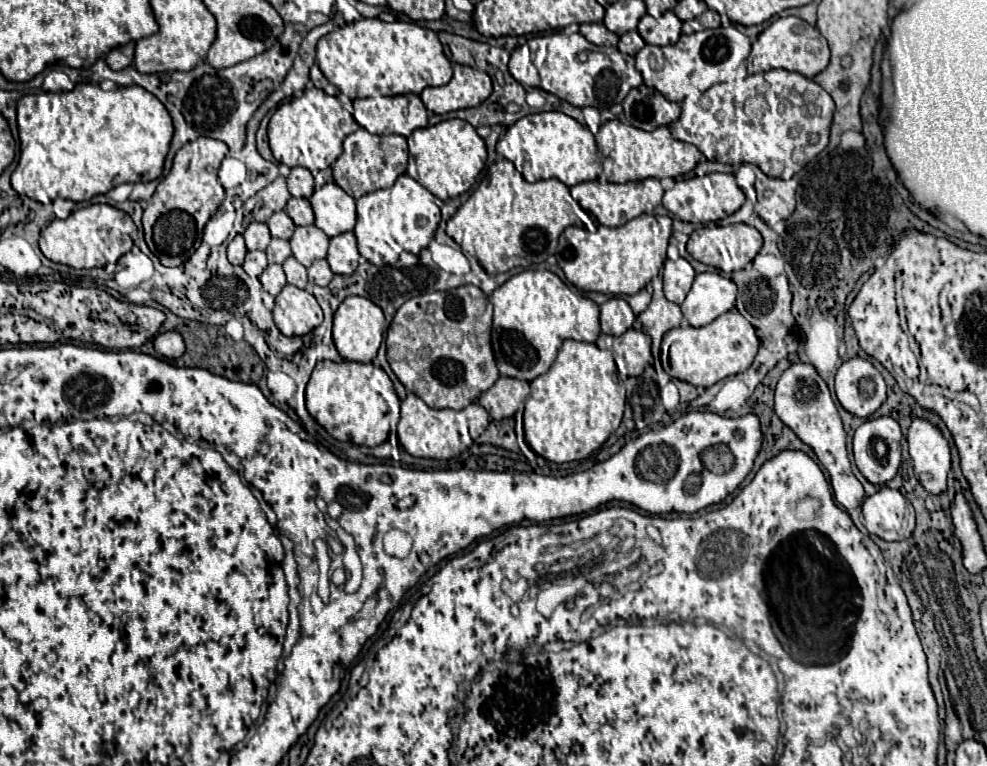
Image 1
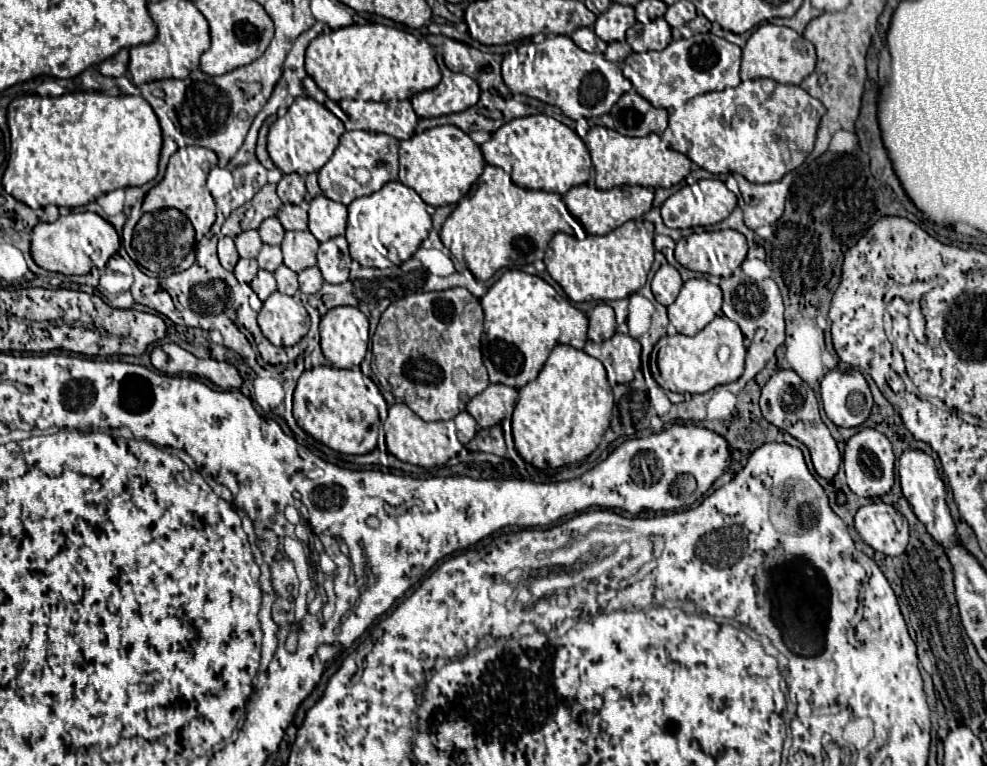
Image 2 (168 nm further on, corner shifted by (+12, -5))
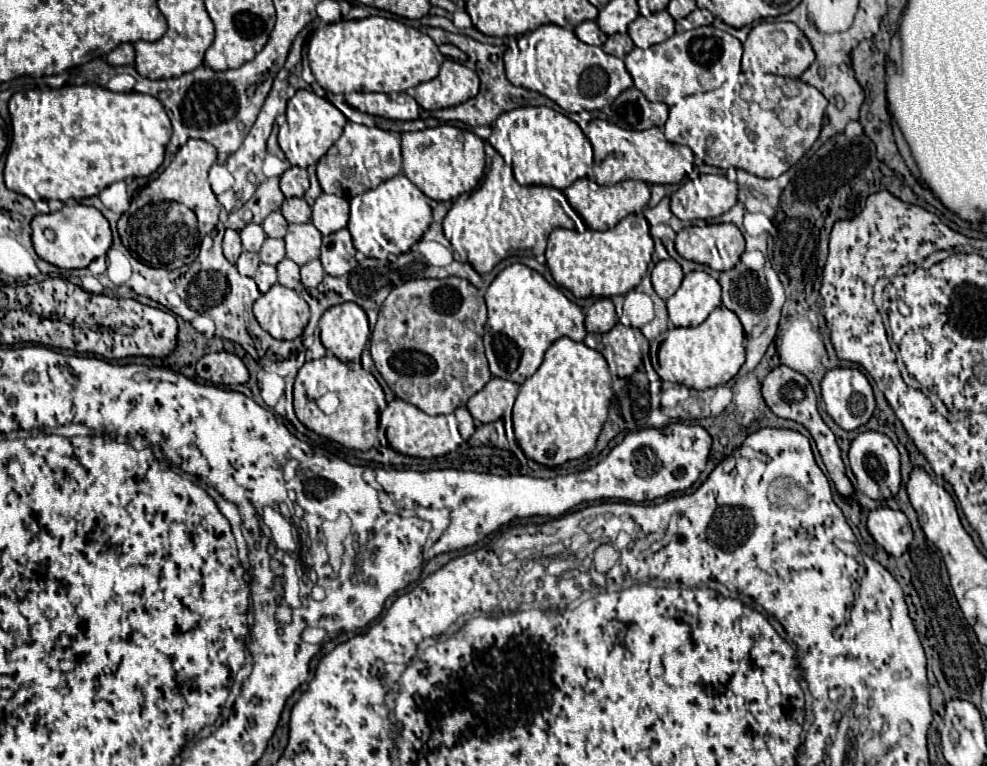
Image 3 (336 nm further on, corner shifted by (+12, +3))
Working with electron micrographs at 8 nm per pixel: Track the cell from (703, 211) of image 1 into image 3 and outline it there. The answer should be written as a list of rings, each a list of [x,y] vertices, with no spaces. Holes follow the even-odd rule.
[[[702,174],[693,182],[685,182],[671,196],[671,212],[682,221],[707,220],[727,212],[735,202],[737,202],[737,182],[727,180],[725,175]]]

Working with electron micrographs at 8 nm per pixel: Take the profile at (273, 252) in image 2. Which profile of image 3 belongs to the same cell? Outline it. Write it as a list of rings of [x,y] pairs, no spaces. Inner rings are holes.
[[[267,238],[261,246],[259,256],[261,256],[261,262],[265,264],[271,264],[271,266],[279,264],[285,258],[285,242],[279,238]]]

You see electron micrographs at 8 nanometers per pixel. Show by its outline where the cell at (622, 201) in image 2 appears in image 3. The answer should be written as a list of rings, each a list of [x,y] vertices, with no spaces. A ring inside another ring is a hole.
[[[581,178],[581,180],[573,182],[569,188],[565,188],[563,194],[567,196],[567,200],[571,200],[571,206],[579,212],[579,216],[583,216],[583,220],[587,220],[587,226],[593,230],[613,228],[627,214],[641,212],[641,208],[651,198],[649,184],[643,180],[623,180],[623,182],[617,182],[613,186],[599,186],[595,180]]]

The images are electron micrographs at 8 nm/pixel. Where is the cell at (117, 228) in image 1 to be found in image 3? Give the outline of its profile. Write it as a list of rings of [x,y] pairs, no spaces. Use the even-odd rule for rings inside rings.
[[[65,204],[53,214],[37,214],[31,221],[33,248],[45,262],[57,268],[85,268],[91,260],[101,258],[111,248],[113,236],[107,218],[93,206]]]

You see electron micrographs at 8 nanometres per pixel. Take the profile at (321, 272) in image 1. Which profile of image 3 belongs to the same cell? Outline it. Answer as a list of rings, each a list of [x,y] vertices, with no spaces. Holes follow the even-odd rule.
[[[311,260],[305,266],[301,266],[301,282],[305,288],[317,286],[323,280],[323,276],[325,276],[325,270],[319,260]]]

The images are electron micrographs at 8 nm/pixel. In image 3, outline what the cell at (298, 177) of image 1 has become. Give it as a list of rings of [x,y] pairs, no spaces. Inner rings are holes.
[[[291,166],[289,170],[285,170],[285,174],[281,176],[281,192],[287,198],[293,196],[303,196],[309,188],[309,178],[307,178],[307,170],[299,168],[299,166]]]

